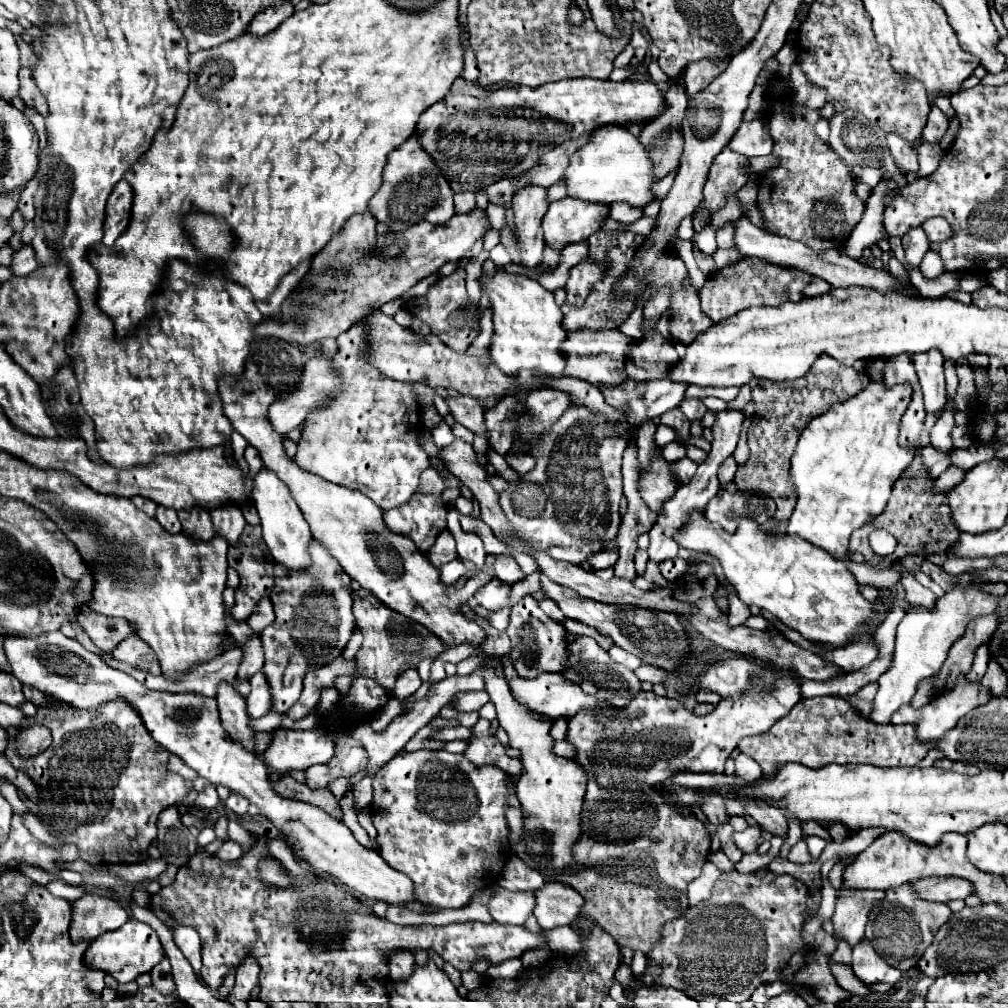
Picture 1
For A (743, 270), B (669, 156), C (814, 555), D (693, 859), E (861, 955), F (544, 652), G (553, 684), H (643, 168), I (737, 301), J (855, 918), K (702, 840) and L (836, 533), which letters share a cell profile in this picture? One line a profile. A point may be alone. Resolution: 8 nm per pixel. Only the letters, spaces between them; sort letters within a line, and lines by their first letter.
A I
B
C
D K
E
F
G
H
J
L

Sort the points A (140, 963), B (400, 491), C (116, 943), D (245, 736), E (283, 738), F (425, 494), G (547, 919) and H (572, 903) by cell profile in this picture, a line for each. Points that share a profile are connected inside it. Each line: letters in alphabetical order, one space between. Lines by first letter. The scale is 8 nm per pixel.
A C
B
D
E
F
G H

